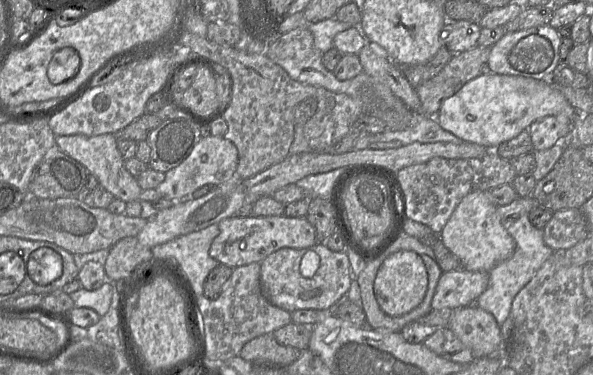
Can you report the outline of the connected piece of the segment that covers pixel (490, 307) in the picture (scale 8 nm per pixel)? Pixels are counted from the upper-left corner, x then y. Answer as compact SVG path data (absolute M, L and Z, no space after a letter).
M528 215L518 218L506 229L515 242L515 251L509 259L501 262L488 273L488 286L473 304L491 313L499 325L509 317L515 296L533 279L553 253L543 240L544 231L534 227L529 222Z

